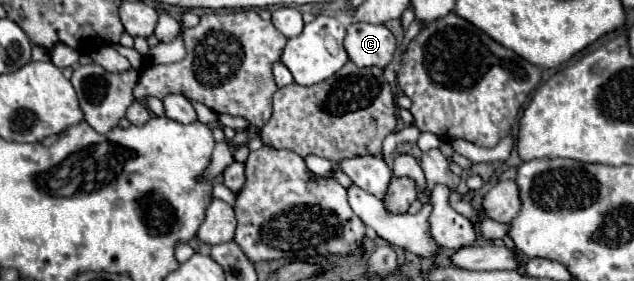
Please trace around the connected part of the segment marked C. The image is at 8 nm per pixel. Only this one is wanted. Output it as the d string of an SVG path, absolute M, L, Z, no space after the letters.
M355 22L347 28L343 44L357 66L385 68L395 52L395 36L383 24Z

